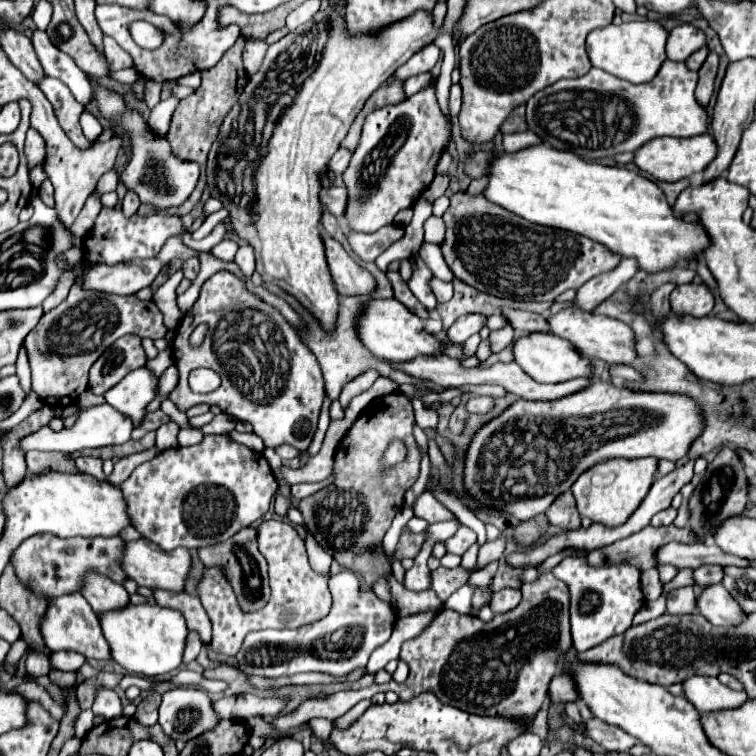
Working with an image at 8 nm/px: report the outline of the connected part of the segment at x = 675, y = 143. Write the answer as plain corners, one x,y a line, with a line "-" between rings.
709,134
693,136
693,138
655,138
643,144
643,148
635,150
633,164
639,170
651,174
655,180
677,182
687,178
691,186
697,187
702,184
703,168
715,158
715,150
717,146
713,142
713,136

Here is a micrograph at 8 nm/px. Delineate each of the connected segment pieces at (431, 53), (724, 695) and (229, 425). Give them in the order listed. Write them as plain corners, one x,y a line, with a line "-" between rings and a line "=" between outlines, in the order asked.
435,44
423,48
421,52
417,52
409,62
405,62
401,68
397,68
397,72
393,76
401,78
401,80
407,80
409,76
415,76
415,74
421,74
421,72
429,72
433,70
433,66
437,64
441,56
441,50
=
691,676
681,686
683,686
683,696
699,712
737,708
747,700
745,692
735,692
711,676
=
219,414
207,426
203,426
201,430
203,430
203,434
227,434
235,428
235,424
237,424
237,420
231,420
231,416

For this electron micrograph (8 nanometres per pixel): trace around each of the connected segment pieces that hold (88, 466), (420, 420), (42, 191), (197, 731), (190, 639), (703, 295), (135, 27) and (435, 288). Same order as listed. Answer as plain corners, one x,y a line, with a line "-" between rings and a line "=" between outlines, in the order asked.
79,456
75,462
77,462
77,468
79,468
83,474
91,474
91,476
97,478
97,480
103,480
103,478
105,478
105,474
103,474
103,470
101,470
103,460
99,460
99,458
83,458
83,456
=
417,397
414,398
413,409
415,420
421,428
437,428
437,412
435,410
427,410
=
45,180
45,182
41,184
41,188
39,188
39,198
43,200
45,206
53,206
53,204
55,204
55,200
53,200
53,184
51,184
49,180
=
175,686
163,694
159,706
159,726
173,740
189,742
219,724
213,700
195,686
=
189,632
187,634
187,648
183,652
183,664
189,664
193,662
197,656
199,656
199,650
201,650
201,638
197,632
=
685,284
671,292
671,310
703,318
713,310
713,294
705,284
=
137,20
129,26
129,34
135,40
135,44
139,44
145,50
155,50
161,46
163,42
163,32
159,28
155,28
153,24
145,22
145,20
=
431,278
429,280
429,286
431,286
431,292
435,294
437,302
451,300
451,296
453,296
453,284
451,282
443,282
439,278

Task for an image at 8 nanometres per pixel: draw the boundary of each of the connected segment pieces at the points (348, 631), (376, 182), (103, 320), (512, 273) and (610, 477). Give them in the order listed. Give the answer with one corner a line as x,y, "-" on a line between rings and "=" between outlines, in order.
343,570
331,576
329,590
333,594
333,608
323,620
301,626
297,630
249,632
237,654
241,672
247,676
255,674
265,678
293,676
299,672
345,676
353,668
367,666
371,652
389,640
397,614
385,600
379,600
373,590
363,588
359,576
351,570
=
435,86
409,96
401,104
371,112
365,120
359,148
343,172
343,182
347,186
347,212
343,218
347,226
355,232
375,232
393,224
395,214
403,208
411,208
433,182
435,164
447,140
449,128
439,110
=
73,284
69,296
59,306
45,312
25,338
33,372
33,390
53,408
77,402
77,396
87,390
89,368
93,362
123,334
139,334
141,338
151,340
163,338
167,328
155,302
143,302
135,296
89,292
83,290
81,284
=
467,192
451,196
451,206
443,214
447,236
441,246
451,272
481,292
511,300
553,302
569,288
581,288
597,274
609,272
621,260
615,252
607,252
603,244
595,244
573,232
537,226
511,212
487,202
481,194
471,198
=
639,458
639,460
603,460
603,464
595,464
595,468
589,468
579,476
579,480
571,486
571,492
575,494
579,514
583,518
591,518
593,522
601,522
609,528
621,526
641,504
641,500
647,496
653,476
657,472
657,460
655,458

